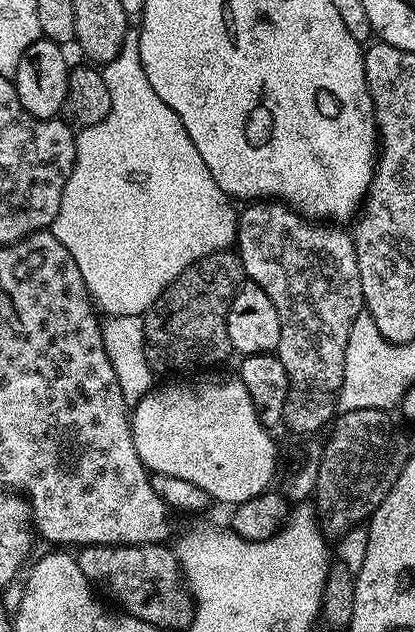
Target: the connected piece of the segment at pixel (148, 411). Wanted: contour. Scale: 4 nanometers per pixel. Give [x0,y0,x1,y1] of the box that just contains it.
[130,379,278,505]

